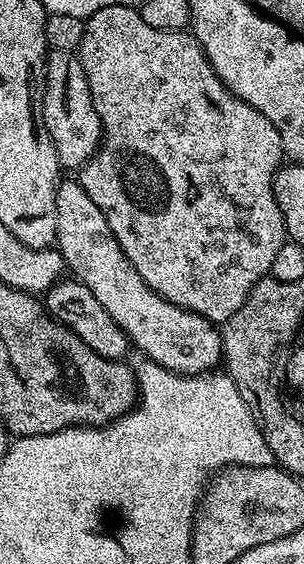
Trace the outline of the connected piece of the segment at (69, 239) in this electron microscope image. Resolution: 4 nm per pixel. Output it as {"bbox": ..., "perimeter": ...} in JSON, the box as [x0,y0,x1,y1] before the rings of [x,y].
{"bbox":[55,181,222,374],"perimeter":[[[61,181],[56,188],[56,241],[55,249],[64,257],[65,267],[76,281],[86,284],[98,299],[98,304],[114,316],[128,336],[128,341],[144,353],[143,357],[162,368],[179,374],[207,374],[222,362],[222,334],[202,316],[158,296],[138,276],[134,264],[122,252],[102,208],[86,196],[79,181]]]}

